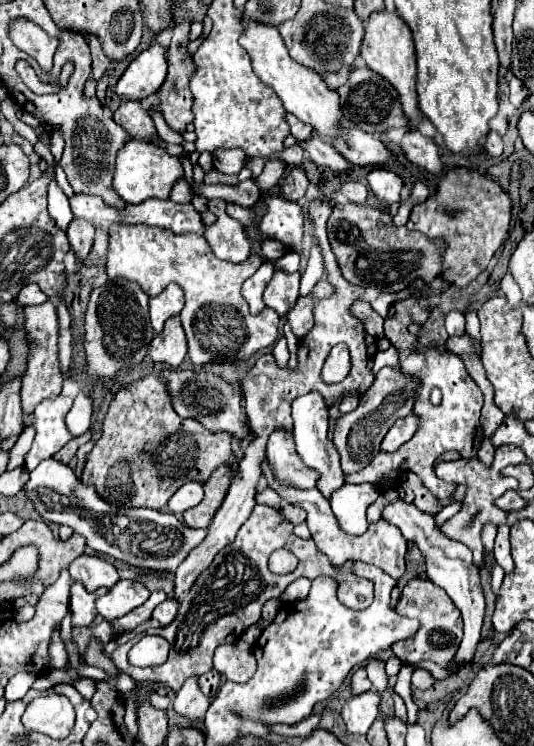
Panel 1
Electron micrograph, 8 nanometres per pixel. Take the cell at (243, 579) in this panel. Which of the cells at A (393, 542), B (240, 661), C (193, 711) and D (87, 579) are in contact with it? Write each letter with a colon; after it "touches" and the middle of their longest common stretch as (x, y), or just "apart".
A: touches (328, 557)
B: touches (219, 646)
C: touches (186, 680)
D: apart

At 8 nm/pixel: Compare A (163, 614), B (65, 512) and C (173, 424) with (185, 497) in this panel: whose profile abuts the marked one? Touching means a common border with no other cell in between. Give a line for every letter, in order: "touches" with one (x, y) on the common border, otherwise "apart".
A: apart
B: touches (173, 513)
C: touches (180, 486)

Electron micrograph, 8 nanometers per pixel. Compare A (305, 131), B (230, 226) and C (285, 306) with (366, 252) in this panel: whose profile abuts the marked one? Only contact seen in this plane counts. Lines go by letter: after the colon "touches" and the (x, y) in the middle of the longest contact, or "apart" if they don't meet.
A: apart
B: apart
C: apart

